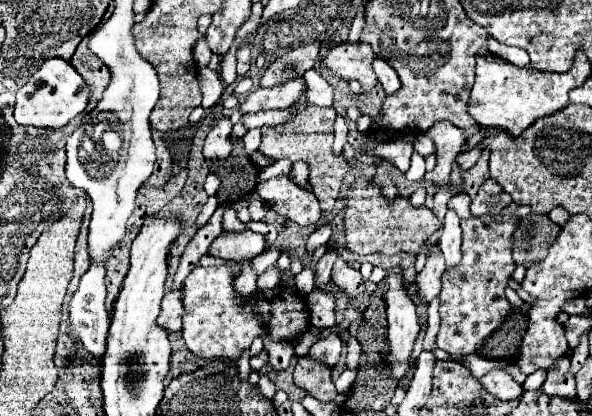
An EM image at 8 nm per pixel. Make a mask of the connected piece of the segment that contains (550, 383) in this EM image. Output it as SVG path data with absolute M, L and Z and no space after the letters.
M561 357L557 359L557 363L553 363L553 367L547 371L547 379L543 383L543 393L547 395L563 395L569 399L575 399L575 379L573 375L569 375L569 367L571 367L571 359Z

